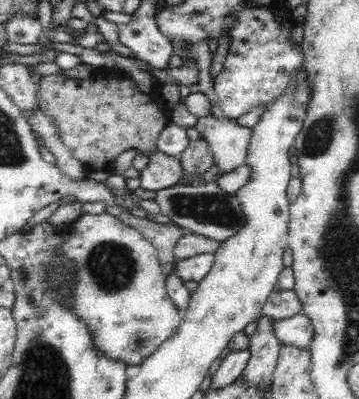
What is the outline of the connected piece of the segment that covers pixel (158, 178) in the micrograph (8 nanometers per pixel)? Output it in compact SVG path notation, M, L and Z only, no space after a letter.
M154 152L150 162L139 171L140 189L158 191L178 185L183 180L183 168L179 158Z

